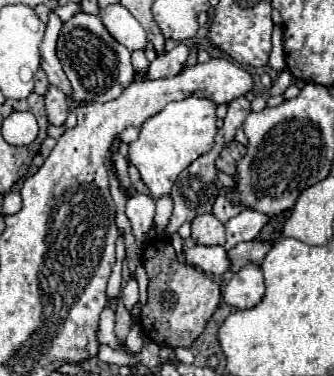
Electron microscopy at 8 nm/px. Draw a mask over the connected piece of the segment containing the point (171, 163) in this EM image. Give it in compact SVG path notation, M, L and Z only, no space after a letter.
M189 97L185 101L169 103L161 113L149 117L141 125L139 139L129 145L129 163L139 169L141 181L149 187L153 199L169 197L181 171L185 171L197 157L213 147L217 133L215 121L215 105L211 101Z

